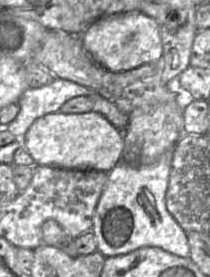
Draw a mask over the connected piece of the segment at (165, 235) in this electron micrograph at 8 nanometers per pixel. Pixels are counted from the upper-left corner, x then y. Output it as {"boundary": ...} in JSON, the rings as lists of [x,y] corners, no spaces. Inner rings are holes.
{"boundary":[[[174,149],[165,151],[154,163],[131,166],[118,163],[108,174],[108,180],[93,215],[93,232],[97,251],[105,258],[130,253],[141,247],[158,247],[174,255],[188,258],[190,248],[187,233],[181,228],[166,207],[166,192]]]}

